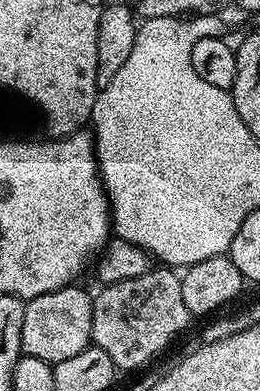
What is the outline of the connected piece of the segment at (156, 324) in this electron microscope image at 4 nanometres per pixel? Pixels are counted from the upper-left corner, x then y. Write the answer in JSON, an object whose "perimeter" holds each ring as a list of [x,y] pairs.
{"perimeter":[[[151,269],[147,273],[143,273],[139,277],[131,277],[130,279],[124,279],[118,283],[110,283],[100,288],[101,292],[96,292],[93,301],[93,337],[92,342],[99,349],[103,349],[103,353],[107,353],[107,357],[113,363],[114,368],[120,369],[121,367],[125,371],[133,371],[136,367],[141,367],[148,361],[152,355],[157,355],[185,326],[191,322],[191,316],[187,305],[183,305],[183,289],[181,288],[181,275],[173,269],[161,269],[165,271],[157,271],[157,269]]]}

